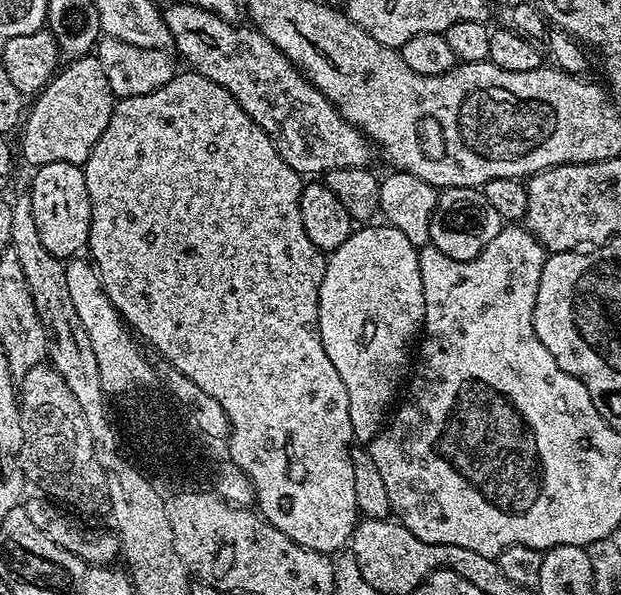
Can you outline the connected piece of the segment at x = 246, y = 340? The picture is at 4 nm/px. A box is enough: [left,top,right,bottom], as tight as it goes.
[84,69,360,553]

